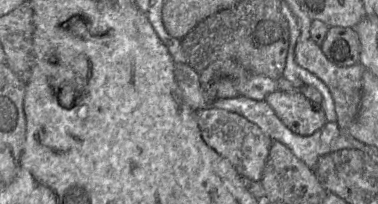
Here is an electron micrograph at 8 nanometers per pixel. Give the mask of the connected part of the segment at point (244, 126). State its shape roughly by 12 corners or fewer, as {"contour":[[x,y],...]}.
{"contour":[[196,110],[204,142],[260,181],[272,139],[237,113]]}

